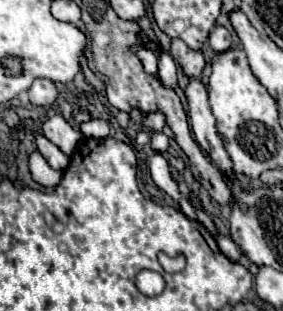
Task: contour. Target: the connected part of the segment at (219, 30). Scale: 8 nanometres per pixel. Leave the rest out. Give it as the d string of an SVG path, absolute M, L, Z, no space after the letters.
M216 26L210 32L210 40L208 42L210 42L210 48L214 52L226 52L232 46L232 34L224 26Z

